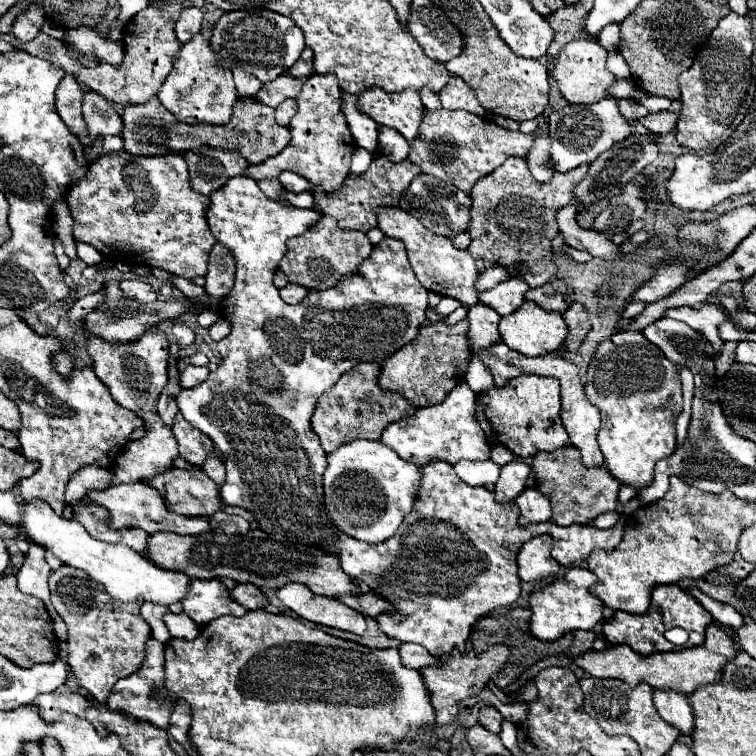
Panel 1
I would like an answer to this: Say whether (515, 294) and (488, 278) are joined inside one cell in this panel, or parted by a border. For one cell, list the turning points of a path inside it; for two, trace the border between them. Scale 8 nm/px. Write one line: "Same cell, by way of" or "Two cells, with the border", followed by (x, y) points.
Two cells, with the border (478, 294), (484, 294), (485, 291), (493, 290), (493, 287), (500, 286), (501, 283), (504, 283), (505, 281), (512, 279), (514, 276), (518, 276)

